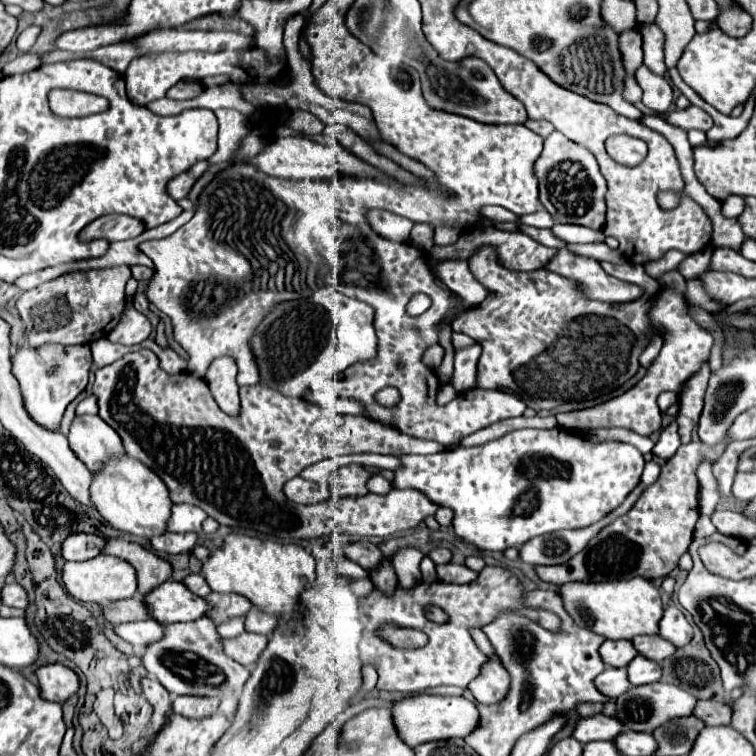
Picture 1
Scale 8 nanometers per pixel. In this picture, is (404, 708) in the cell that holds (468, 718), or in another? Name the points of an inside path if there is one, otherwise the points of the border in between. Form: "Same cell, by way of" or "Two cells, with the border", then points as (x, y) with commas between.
Same cell, by way of (436, 716)

